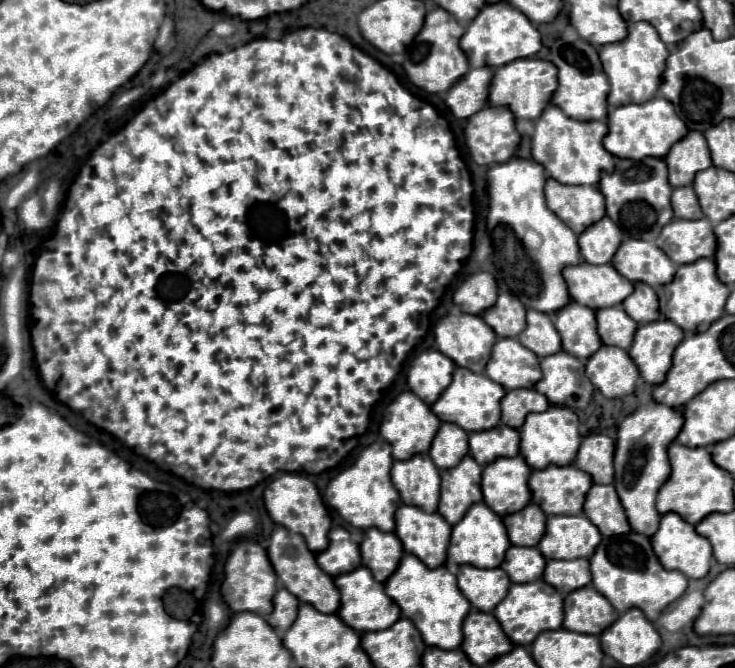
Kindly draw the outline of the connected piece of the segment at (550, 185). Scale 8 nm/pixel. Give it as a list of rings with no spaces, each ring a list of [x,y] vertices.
[[[549,178],[545,182],[545,200],[575,234],[605,216],[605,198],[597,186],[565,186]]]

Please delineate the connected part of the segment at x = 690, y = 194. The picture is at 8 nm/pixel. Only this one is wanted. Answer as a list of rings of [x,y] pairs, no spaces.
[[[691,186],[673,188],[671,204],[673,204],[673,214],[675,214],[675,218],[683,218],[683,220],[699,220],[699,218],[703,216],[701,206],[699,206],[697,196],[695,196],[695,190],[693,190]]]

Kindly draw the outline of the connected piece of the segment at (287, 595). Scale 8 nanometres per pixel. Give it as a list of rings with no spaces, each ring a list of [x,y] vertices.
[[[279,588],[275,598],[273,598],[273,612],[267,616],[267,622],[279,632],[287,632],[289,626],[295,622],[297,618],[297,606],[299,600],[285,588]]]

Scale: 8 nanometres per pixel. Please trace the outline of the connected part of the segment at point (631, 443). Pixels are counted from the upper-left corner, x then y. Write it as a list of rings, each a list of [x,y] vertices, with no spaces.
[[[649,402],[641,406],[637,412],[627,416],[617,434],[617,450],[615,450],[615,490],[619,494],[621,506],[625,508],[629,526],[637,534],[653,536],[657,532],[661,514],[655,508],[655,496],[661,484],[669,478],[671,466],[667,458],[667,446],[677,438],[683,426],[683,416],[679,410],[673,410],[665,404]]]

